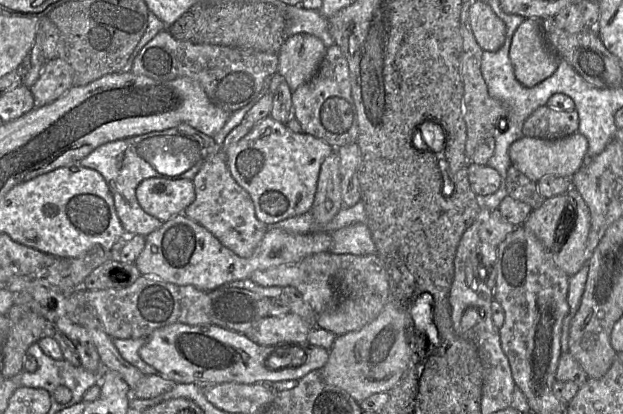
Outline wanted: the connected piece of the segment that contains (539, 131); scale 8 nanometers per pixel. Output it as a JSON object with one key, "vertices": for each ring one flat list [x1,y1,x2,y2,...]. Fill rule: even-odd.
{"vertices":[[547,105,538,107,523,124,523,136,560,139,578,132,579,117,576,110,565,111]]}

